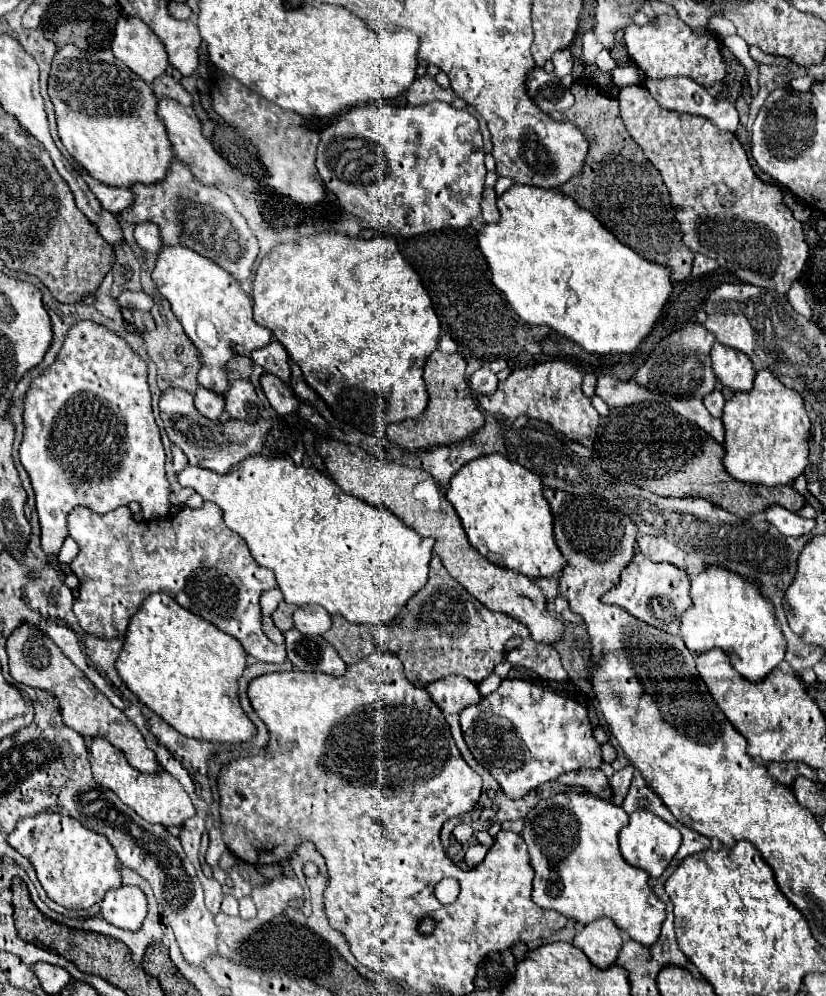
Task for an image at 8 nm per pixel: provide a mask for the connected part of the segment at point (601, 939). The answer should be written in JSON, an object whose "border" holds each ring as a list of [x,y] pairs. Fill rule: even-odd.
{"border":[[[598,918],[592,924],[586,924],[582,932],[576,934],[572,944],[580,948],[596,968],[606,970],[616,962],[622,948],[622,938],[610,918]]]}

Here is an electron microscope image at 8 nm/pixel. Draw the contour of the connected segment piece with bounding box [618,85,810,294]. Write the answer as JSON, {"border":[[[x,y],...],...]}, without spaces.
{"border":[[[641,85],[619,87],[618,100],[620,116],[630,136],[644,150],[646,158],[656,166],[664,186],[668,188],[670,202],[676,210],[676,220],[682,228],[684,244],[692,252],[700,252],[718,260],[722,270],[734,274],[746,284],[786,294],[808,260],[810,248],[806,244],[804,228],[798,220],[794,220],[792,212],[784,204],[780,188],[758,180],[738,138],[732,132],[720,130],[704,116],[664,110]]]}

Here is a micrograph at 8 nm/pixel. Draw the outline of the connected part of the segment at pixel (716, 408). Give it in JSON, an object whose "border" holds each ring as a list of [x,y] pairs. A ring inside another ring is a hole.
{"border":[[[716,388],[716,390],[712,390],[710,394],[706,394],[704,398],[702,398],[702,402],[704,402],[704,406],[706,406],[706,410],[714,416],[714,418],[720,418],[722,416],[722,408],[724,408],[724,396],[722,396],[722,392]]]}

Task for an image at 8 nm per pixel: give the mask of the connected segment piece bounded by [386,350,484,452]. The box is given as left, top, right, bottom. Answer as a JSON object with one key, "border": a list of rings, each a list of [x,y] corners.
{"border":[[[440,350],[432,352],[424,366],[424,382],[428,392],[428,408],[418,420],[404,420],[400,424],[390,424],[386,428],[386,438],[408,452],[426,450],[428,446],[450,446],[462,442],[478,428],[484,426],[484,416],[470,392],[468,378],[466,378],[466,360],[462,354],[444,354]]]}

